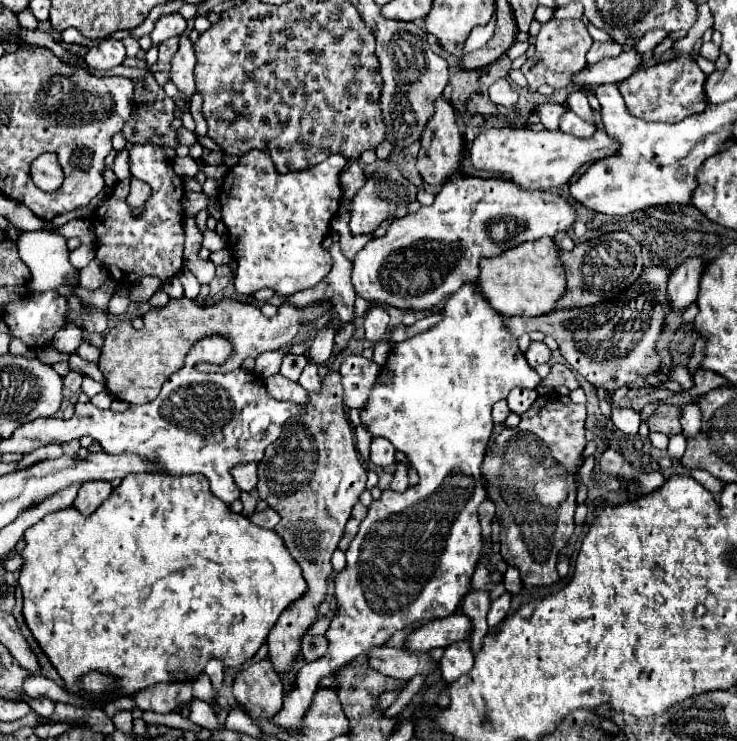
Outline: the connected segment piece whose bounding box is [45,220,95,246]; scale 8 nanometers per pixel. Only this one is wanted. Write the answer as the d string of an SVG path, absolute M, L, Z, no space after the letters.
M71 220L71 222L67 222L67 224L61 226L61 228L53 228L51 222L45 222L45 228L61 232L65 238L77 236L77 238L79 238L83 244L87 244L87 246L93 246L93 240L95 240L93 230L91 230L91 224L89 224L87 220Z

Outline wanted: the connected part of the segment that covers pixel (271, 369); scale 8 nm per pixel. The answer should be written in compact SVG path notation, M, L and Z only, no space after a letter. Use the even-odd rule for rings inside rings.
M283 350L261 354L261 358L255 358L255 370L253 370L253 372L255 372L259 378L269 378L269 376L277 374L285 354L287 354L287 352L283 352Z

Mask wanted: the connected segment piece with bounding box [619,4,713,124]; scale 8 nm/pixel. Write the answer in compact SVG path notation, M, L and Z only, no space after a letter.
M699 4L695 24L687 32L687 36L677 40L675 46L673 46L679 52L677 58L671 60L671 62L665 62L665 64L651 66L647 70L637 70L633 76L629 76L627 80L623 80L619 84L619 92L621 92L621 96L627 104L629 114L643 118L643 120L649 120L649 122L671 122L671 124L675 124L675 122L681 122L683 118L691 116L691 114L699 114L701 110L705 110L705 106L707 106L707 98L705 98L705 92L703 92L705 74L701 72L701 68L691 58L691 50L693 50L693 44L711 26L713 26L713 14L711 14L709 6Z

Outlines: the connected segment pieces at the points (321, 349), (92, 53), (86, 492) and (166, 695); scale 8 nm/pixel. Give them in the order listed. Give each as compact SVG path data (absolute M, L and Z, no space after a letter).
M319 330L309 346L309 362L313 364L323 364L327 362L327 358L331 356L331 350L333 350L333 336L335 336L335 330Z
M101 40L97 46L89 48L89 52L85 54L85 62L101 70L119 66L123 58L125 58L125 46L119 40Z
M99 480L99 482L85 482L73 502L73 508L77 508L83 516L89 516L93 514L111 494L113 486L105 480Z
M155 684L133 698L141 710L151 710L157 714L167 714L181 702L191 700L191 684Z

